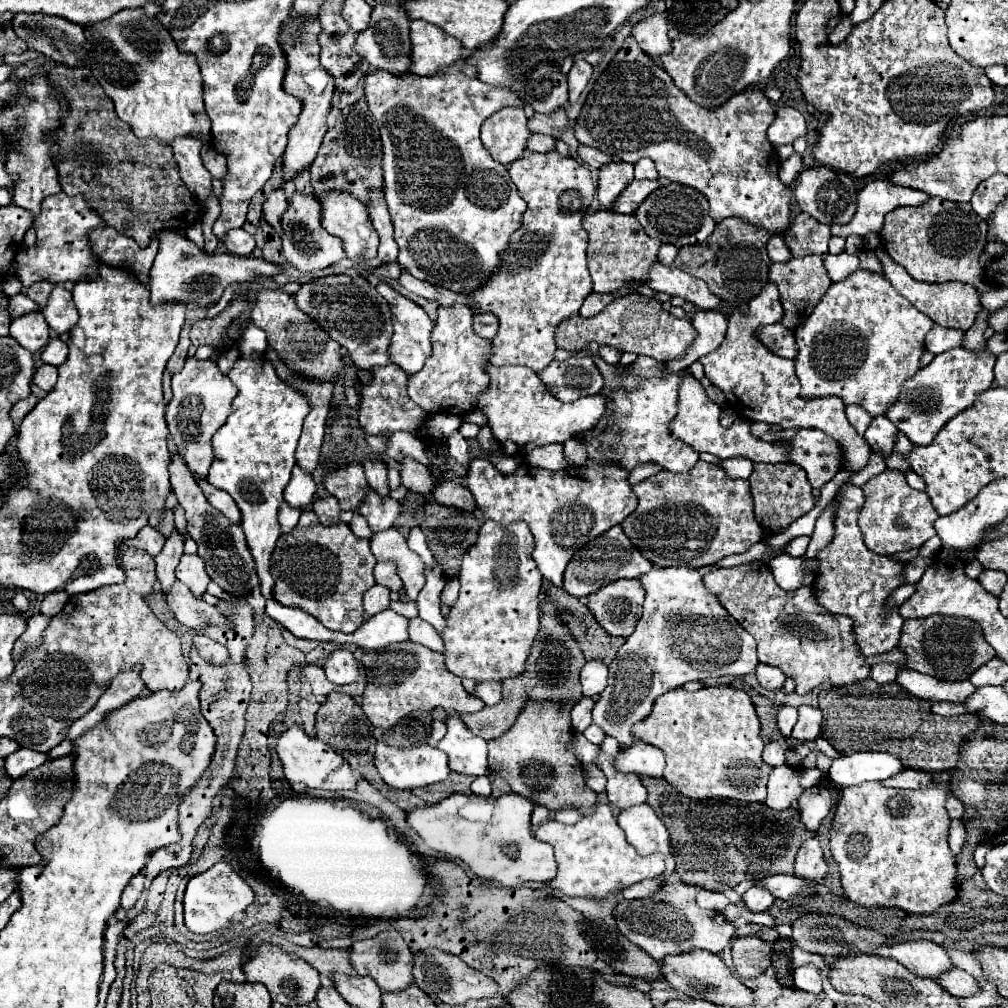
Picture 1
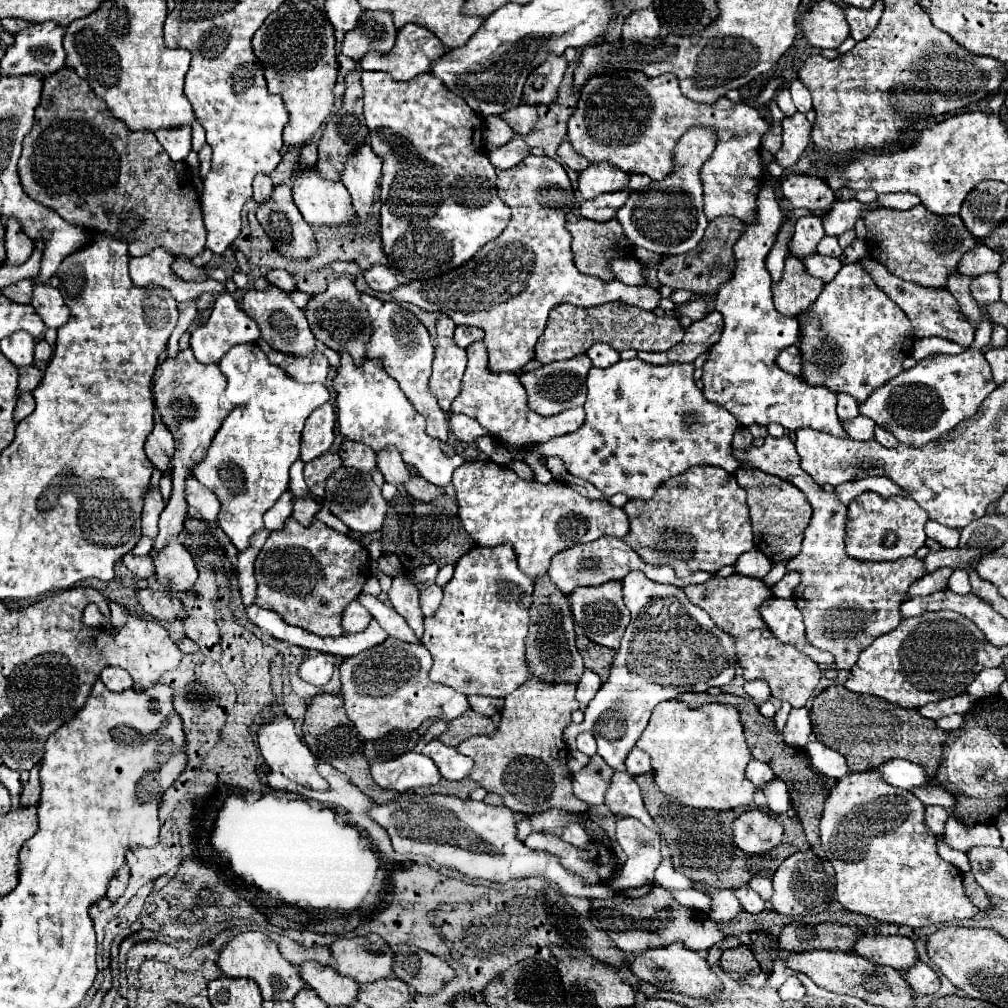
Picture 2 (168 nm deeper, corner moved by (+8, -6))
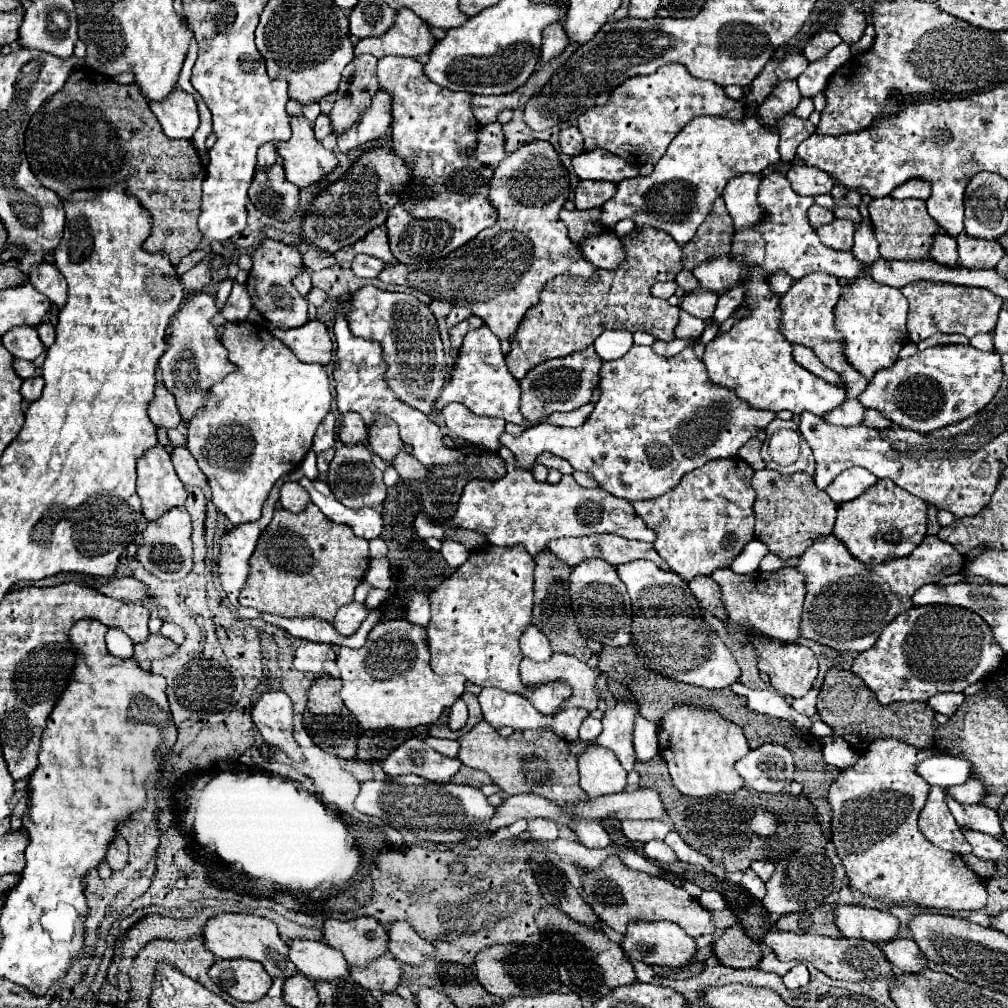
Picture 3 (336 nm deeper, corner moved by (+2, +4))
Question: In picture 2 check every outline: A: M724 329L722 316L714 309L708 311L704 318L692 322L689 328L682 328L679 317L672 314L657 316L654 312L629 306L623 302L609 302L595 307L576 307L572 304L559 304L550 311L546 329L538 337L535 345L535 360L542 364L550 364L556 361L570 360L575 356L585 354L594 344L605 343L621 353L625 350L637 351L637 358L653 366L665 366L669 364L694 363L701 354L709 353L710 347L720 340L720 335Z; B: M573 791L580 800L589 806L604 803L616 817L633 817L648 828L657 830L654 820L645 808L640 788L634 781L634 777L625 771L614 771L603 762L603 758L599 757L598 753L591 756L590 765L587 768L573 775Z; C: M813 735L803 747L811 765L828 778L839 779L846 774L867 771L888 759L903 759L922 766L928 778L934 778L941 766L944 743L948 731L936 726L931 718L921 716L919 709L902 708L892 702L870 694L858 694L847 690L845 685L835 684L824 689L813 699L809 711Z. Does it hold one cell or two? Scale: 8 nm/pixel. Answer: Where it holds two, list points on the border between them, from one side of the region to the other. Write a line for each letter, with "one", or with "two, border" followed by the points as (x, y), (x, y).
A: two, border (685, 328), (683, 338), (666, 351), (637, 351)
B: two, border (615, 771), (610, 775), (604, 793), (604, 802)
C: two, border (812, 738), (814, 737), (821, 743), (835, 749), (845, 759), (847, 768), (850, 771)

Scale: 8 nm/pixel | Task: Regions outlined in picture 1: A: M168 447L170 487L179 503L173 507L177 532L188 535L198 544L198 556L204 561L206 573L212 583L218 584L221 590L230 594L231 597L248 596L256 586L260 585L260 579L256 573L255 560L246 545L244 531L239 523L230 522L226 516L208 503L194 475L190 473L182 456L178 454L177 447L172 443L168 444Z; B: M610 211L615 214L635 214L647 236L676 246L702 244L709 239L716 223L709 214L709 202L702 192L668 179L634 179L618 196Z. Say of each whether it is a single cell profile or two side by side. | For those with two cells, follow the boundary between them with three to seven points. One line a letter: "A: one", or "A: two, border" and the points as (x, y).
A: two, border (179, 502), (184, 512), (187, 534)
B: two, border (659, 179), (659, 186), (632, 212)

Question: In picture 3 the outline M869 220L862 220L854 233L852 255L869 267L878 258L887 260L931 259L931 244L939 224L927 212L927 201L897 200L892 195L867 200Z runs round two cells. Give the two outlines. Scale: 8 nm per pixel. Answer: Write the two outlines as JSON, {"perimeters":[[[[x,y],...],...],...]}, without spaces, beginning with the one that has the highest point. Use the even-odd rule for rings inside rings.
{"perimeters":[[[[892,195],[867,200],[880,257],[887,260],[931,259],[931,244],[939,224],[927,212],[927,201],[897,200]]],[[[862,220],[858,223],[854,233],[854,247],[851,252],[867,268],[872,264],[872,261],[881,258],[871,220]]]]}

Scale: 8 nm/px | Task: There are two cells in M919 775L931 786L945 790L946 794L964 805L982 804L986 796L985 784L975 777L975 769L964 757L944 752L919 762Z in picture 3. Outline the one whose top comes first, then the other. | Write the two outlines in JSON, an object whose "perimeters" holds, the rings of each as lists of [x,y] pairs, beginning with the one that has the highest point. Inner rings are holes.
{"perimeters":[[[[944,752],[919,762],[917,772],[931,786],[942,788],[945,792],[948,788],[965,784],[975,777],[975,769],[971,761]]],[[[974,777],[965,784],[948,788],[946,794],[964,805],[975,805],[984,802],[986,792],[985,784]]]]}

